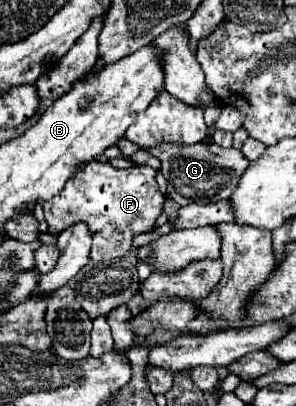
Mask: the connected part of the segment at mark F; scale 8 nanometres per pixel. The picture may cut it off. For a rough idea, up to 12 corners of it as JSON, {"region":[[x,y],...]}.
{"region":[[99,160],[41,202],[49,232],[87,222],[91,260],[125,256],[155,228],[151,166]]}

